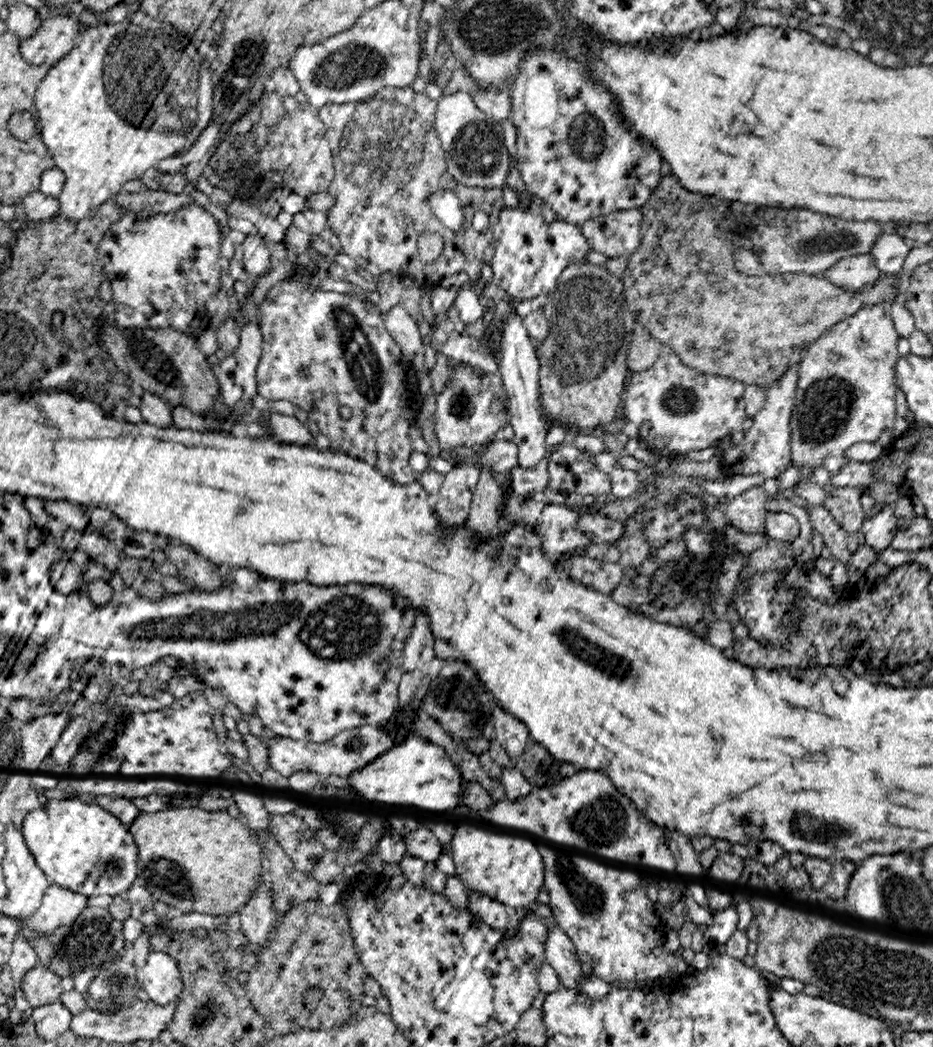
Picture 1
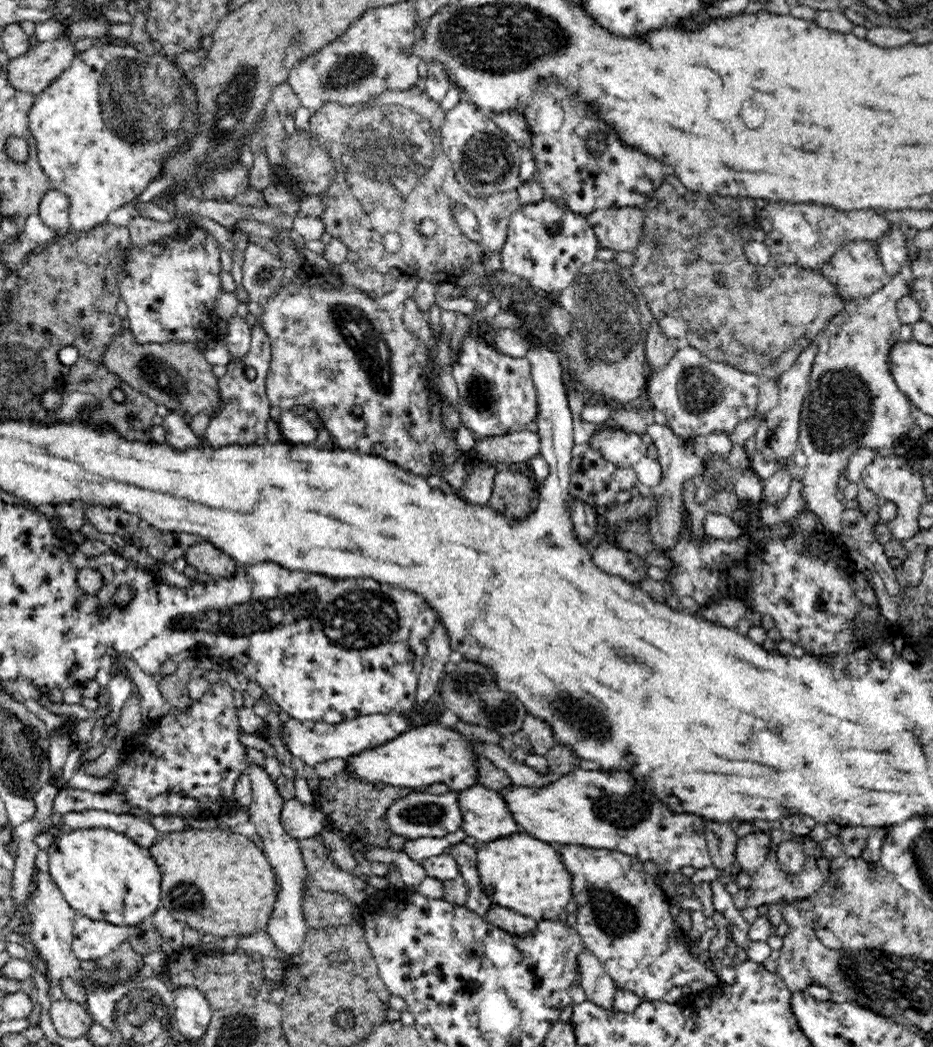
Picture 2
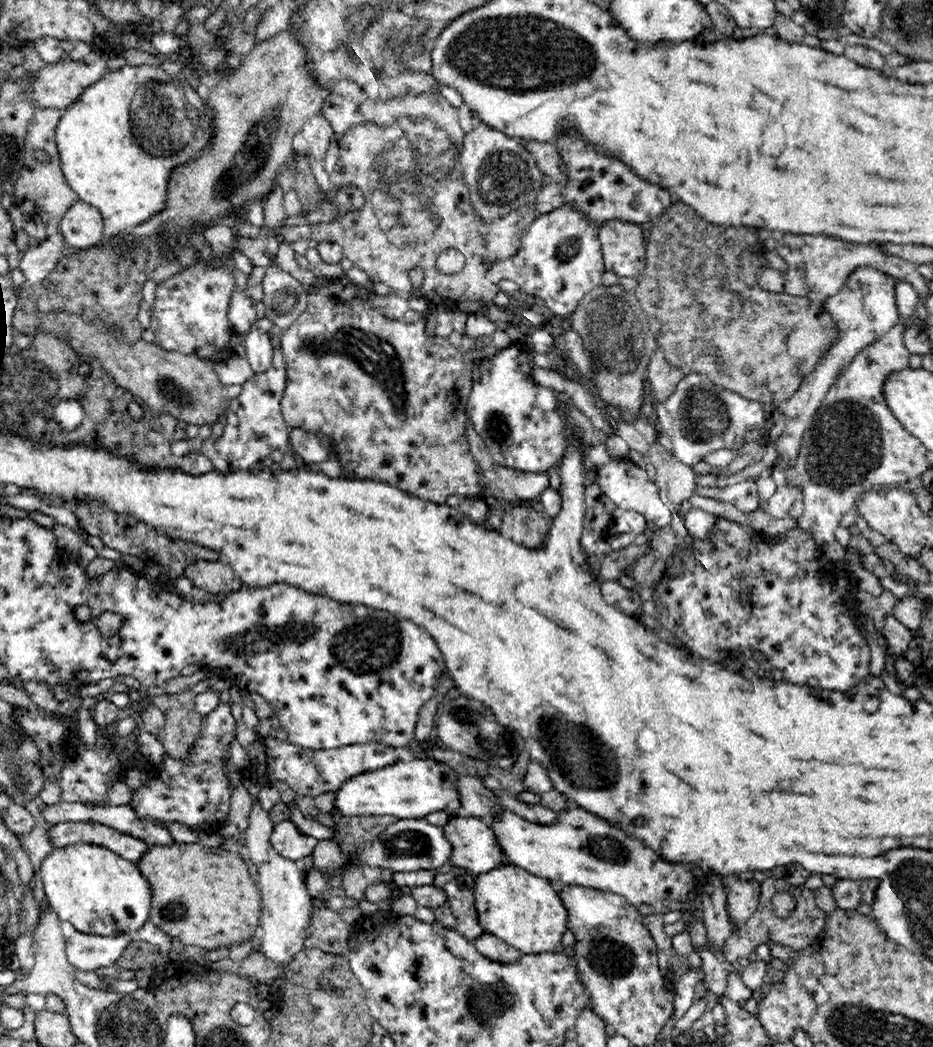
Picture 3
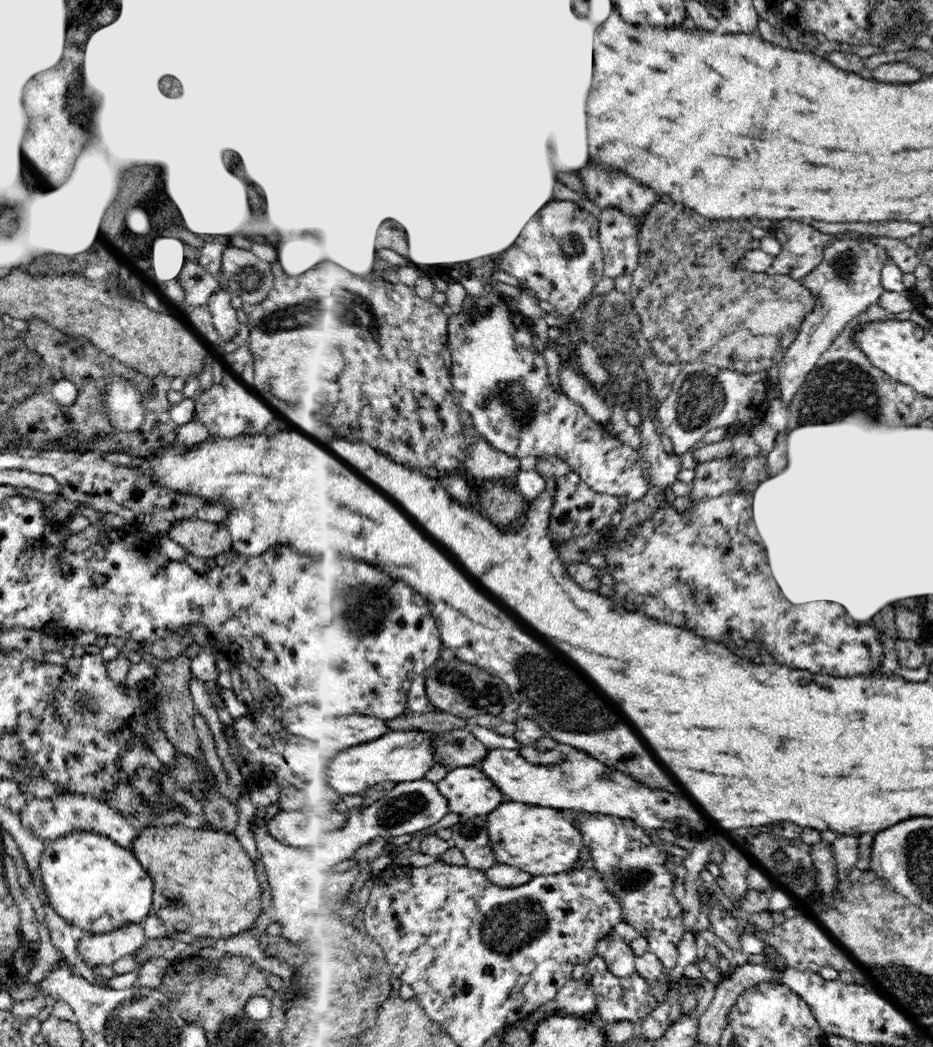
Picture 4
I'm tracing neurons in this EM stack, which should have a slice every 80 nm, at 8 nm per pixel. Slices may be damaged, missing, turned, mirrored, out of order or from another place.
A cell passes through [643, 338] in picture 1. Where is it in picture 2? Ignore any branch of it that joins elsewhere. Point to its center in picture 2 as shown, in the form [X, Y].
[659, 349]

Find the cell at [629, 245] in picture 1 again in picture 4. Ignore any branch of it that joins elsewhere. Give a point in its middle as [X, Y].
[618, 232]

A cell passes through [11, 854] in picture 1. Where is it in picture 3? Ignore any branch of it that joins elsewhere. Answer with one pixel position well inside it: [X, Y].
[127, 1031]

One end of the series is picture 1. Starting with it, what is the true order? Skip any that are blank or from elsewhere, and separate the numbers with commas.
1, 2, 3, 4

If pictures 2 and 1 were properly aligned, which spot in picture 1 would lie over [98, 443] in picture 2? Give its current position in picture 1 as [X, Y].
[75, 422]

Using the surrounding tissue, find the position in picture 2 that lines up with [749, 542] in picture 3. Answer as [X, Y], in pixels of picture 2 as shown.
[750, 514]

